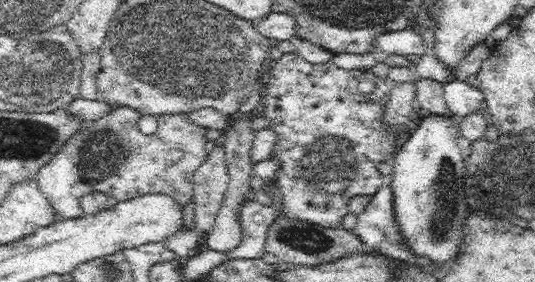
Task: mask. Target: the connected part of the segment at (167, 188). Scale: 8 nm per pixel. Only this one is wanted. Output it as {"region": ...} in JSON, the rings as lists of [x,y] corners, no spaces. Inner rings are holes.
{"region":[[[130,107],[110,108],[106,114],[92,122],[86,121],[84,126],[76,130],[66,142],[58,148],[48,164],[39,168],[36,177],[42,194],[56,209],[56,214],[68,218],[85,216],[79,207],[80,199],[88,193],[101,192],[120,200],[150,194],[150,192],[166,192],[176,196],[184,206],[191,205],[193,198],[193,176],[198,167],[206,164],[209,152],[204,149],[208,141],[208,129],[192,121],[189,114],[157,115],[158,129],[153,134],[143,134],[138,126],[144,112]]]}

